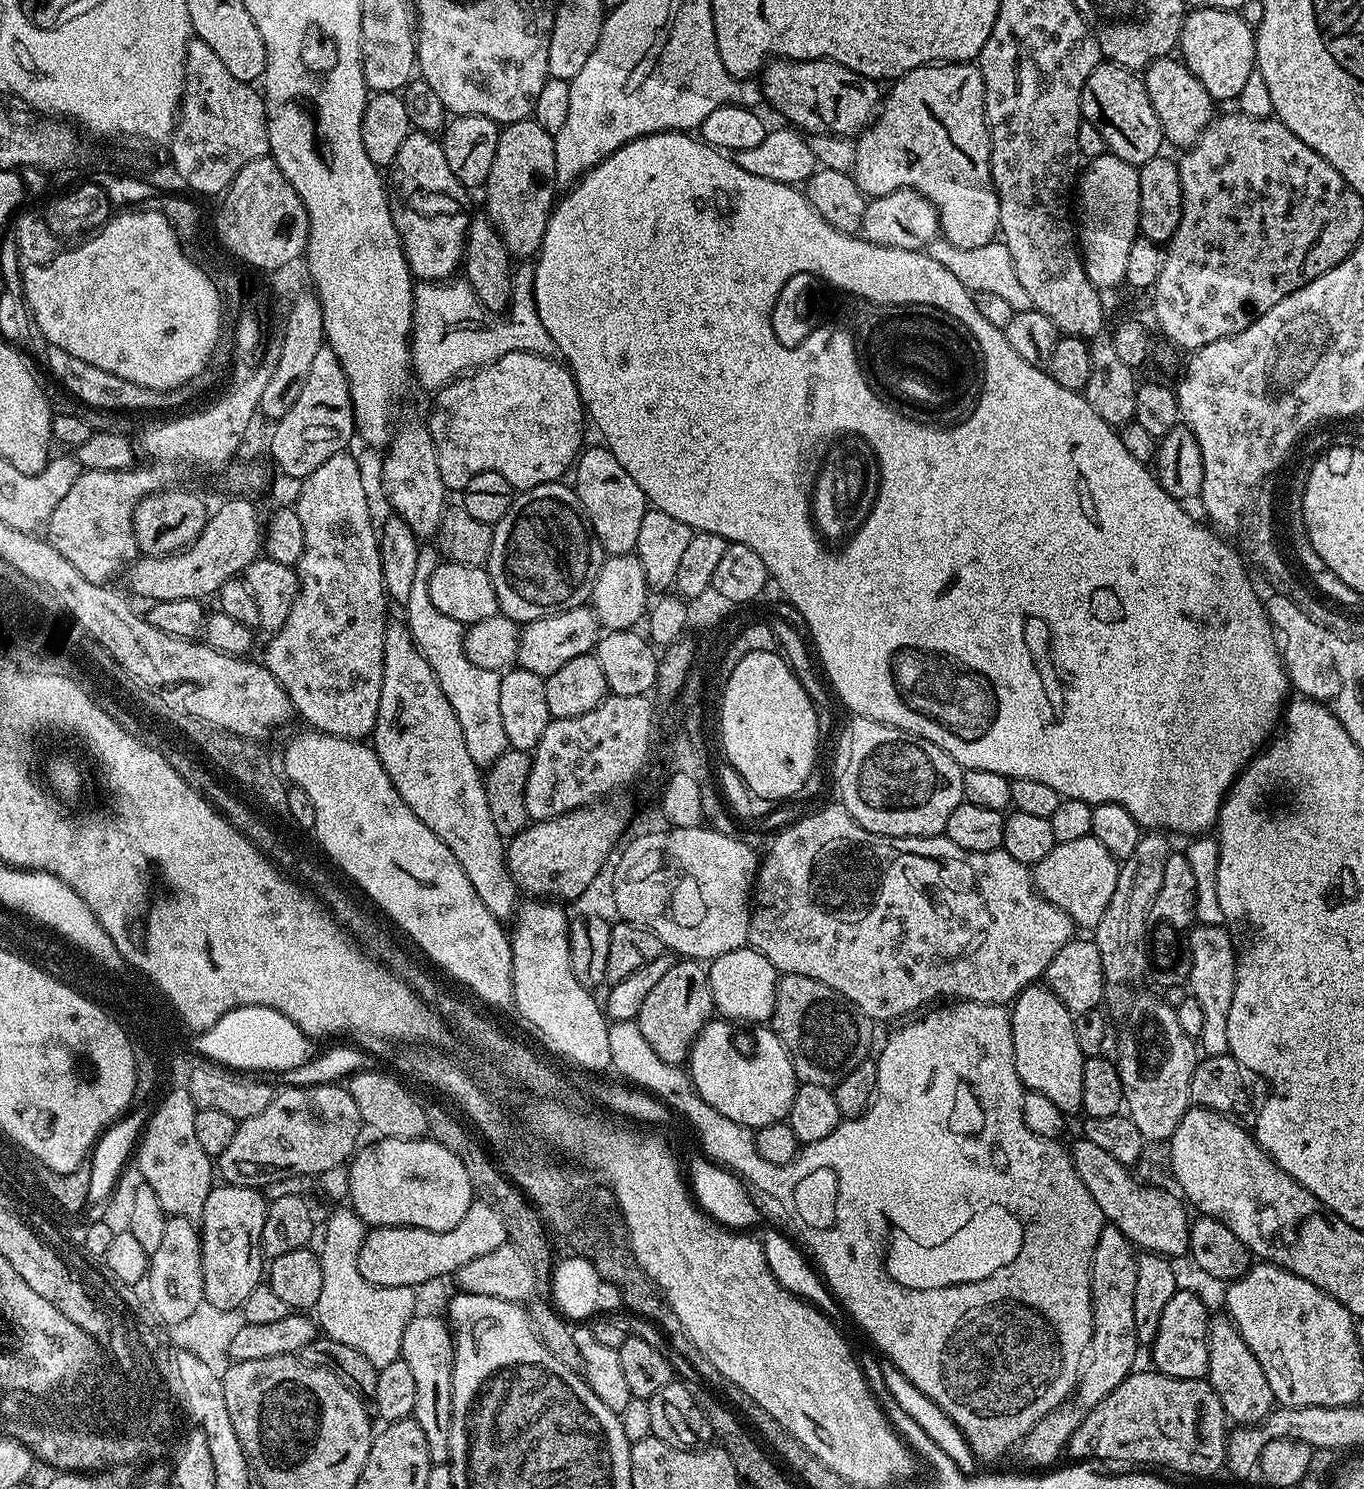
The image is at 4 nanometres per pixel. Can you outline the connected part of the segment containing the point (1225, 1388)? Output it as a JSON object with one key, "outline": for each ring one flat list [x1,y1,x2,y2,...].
{"outline":[[1221,1314,1217,1320,1215,1317,1208,1325,1208,1375,1206,1379,1218,1394,1224,1412,1233,1425,1263,1425,1264,1419,1272,1413,1276,1404,1274,1390,1270,1390,1270,1382,1266,1382,1266,1370,1262,1370,1262,1362,1254,1358,1254,1350,1246,1346,1246,1338,1242,1338,1236,1325,1224,1314]]}

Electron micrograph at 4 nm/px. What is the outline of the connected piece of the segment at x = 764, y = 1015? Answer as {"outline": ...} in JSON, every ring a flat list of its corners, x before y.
{"outline":[[750,946,730,950,707,965,710,978,710,994,715,1011,729,1022,736,1020,771,1021,776,1005,776,982,778,973,761,952,755,952]]}

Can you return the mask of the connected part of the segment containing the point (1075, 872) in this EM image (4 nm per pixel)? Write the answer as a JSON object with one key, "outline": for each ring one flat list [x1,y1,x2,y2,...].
{"outline":[[1092,835,1077,838,1075,842,1056,844,1042,862,1032,869,1032,885,1054,906,1058,906,1077,929,1094,930,1098,922,1102,922,1102,914,1106,914,1106,906,1110,906,1110,898,1114,898,1114,886,1118,886,1118,874,1121,861,1115,860]]}

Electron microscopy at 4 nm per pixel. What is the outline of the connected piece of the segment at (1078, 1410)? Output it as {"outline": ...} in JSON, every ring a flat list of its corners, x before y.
{"outline":[[1105,1226,1097,1236,1098,1242,1092,1255,1092,1323,1080,1379,1076,1382,1070,1402,1050,1410,1050,1414,1040,1418,1020,1441,1020,1460,1028,1470,1051,1469,1057,1463,1055,1460,1065,1455,1069,1438,1074,1430,1078,1430,1078,1426,1082,1426,1086,1414,1094,1410,1094,1406,1098,1406,1098,1402,1102,1402,1102,1398,1106,1398,1114,1386,1131,1376,1137,1367,1136,1351,1142,1348,1134,1330,1134,1281,1138,1279,1138,1252,1126,1234,1117,1228]]}

